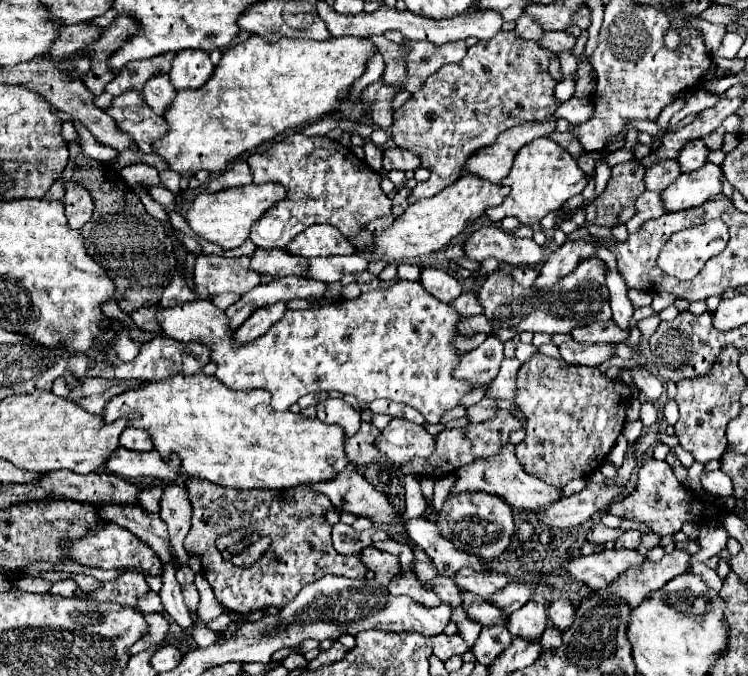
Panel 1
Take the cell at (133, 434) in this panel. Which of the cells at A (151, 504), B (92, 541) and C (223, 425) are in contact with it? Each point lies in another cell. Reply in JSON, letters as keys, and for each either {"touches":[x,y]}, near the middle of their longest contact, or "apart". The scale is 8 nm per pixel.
{"A":"apart","B":"apart","C":{"touches":[147,431]}}

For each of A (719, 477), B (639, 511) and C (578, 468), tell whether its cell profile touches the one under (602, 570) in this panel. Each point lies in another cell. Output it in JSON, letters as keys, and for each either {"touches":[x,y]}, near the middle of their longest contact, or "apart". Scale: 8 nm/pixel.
{"A":"apart","B":"apart","C":"apart"}

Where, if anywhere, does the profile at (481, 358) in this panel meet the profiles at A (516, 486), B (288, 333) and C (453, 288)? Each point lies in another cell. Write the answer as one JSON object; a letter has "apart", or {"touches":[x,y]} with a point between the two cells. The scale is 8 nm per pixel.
{"A":"apart","B":{"touches":[460,377]},"C":"apart"}

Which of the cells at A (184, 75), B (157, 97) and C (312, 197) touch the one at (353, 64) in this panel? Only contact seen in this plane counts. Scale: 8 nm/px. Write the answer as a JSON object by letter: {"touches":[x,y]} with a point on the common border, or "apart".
{"A":{"touches":[201,86]},"B":{"touches":[171,103]},"C":{"touches":[280,137]}}

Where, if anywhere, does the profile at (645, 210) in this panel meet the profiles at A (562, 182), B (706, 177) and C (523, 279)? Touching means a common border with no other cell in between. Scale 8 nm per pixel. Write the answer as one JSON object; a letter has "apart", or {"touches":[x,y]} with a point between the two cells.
{"A":"apart","B":{"touches":[664,202]},"C":"apart"}

